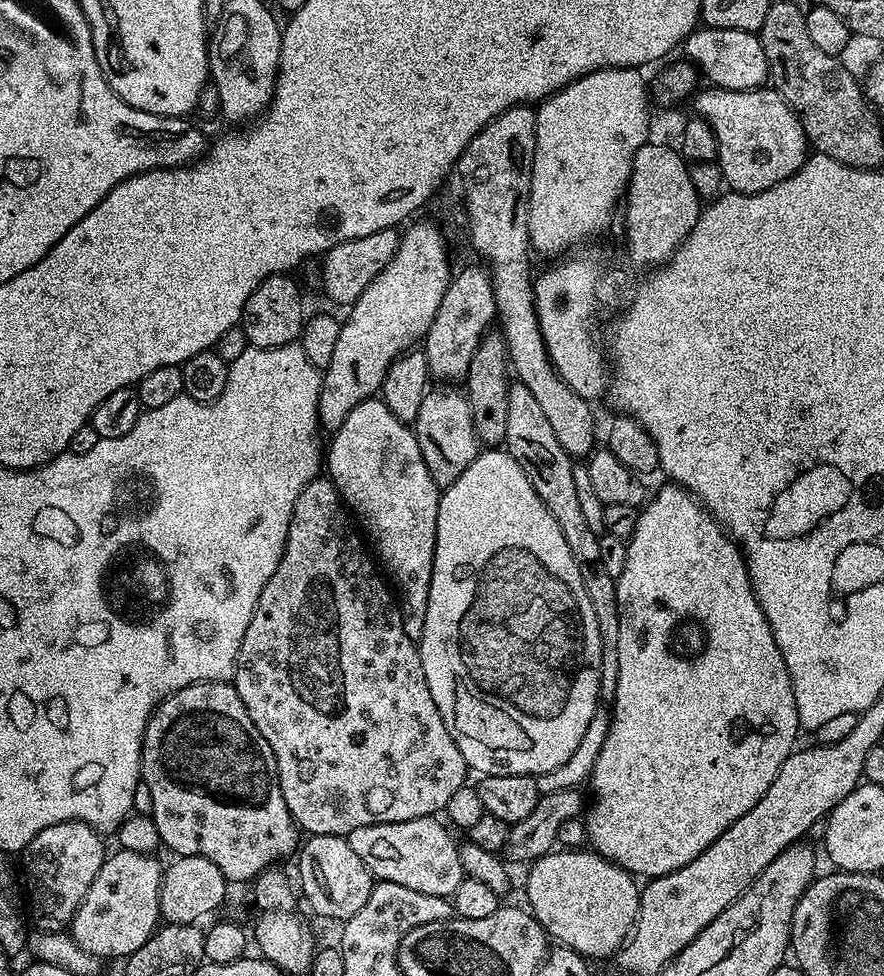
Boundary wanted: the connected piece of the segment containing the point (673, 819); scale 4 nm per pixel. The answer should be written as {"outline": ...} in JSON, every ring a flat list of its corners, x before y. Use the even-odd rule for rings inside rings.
{"outline":[[668,482,665,485,653,496,651,493,647,503,639,509,636,528,627,539,626,566,622,574,615,577,621,622,617,694,610,704,611,720,606,740,590,777,593,800,590,800,590,811,586,816,586,840,595,852,619,868,643,878,665,876,694,862,694,858,698,858,698,854,702,854,710,842,718,839,731,824,738,822,738,818,742,818,742,814,746,814,746,810,753,808,758,798,770,790,770,782,778,778,782,762,786,762,788,755,797,747,796,735,802,732,796,713,792,679,786,670,786,662,782,662,782,650,778,650,778,642,774,642,770,622,766,622,766,614,762,614,752,581,748,579,748,562,739,543,720,527,720,521,691,492,679,484]]}

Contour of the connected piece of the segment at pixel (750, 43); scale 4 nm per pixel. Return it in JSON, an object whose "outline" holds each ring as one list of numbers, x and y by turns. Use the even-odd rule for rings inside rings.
{"outline":[[700,26,685,38,682,52,696,65,699,75,708,79,709,85,724,88,728,92,745,92,751,88,765,87,769,83,766,50,762,50,757,33]]}

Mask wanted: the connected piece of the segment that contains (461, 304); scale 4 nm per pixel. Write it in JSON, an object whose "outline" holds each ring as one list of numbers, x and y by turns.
{"outline":[[487,267,464,268,453,275,448,283,446,294,442,294,442,303,438,305,438,314,430,322,430,330,422,341,424,357,428,359,428,371,440,382,463,381,470,370,470,358,478,350,484,333,489,331,488,324,497,319,494,302,492,274]]}

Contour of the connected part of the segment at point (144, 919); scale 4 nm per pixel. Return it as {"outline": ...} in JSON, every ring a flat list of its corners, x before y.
{"outline":[[120,848,116,853,105,855,102,866,78,910,72,916,70,935,86,954,120,956,134,954,151,938,161,923,160,878,162,864,152,854,134,854]]}

